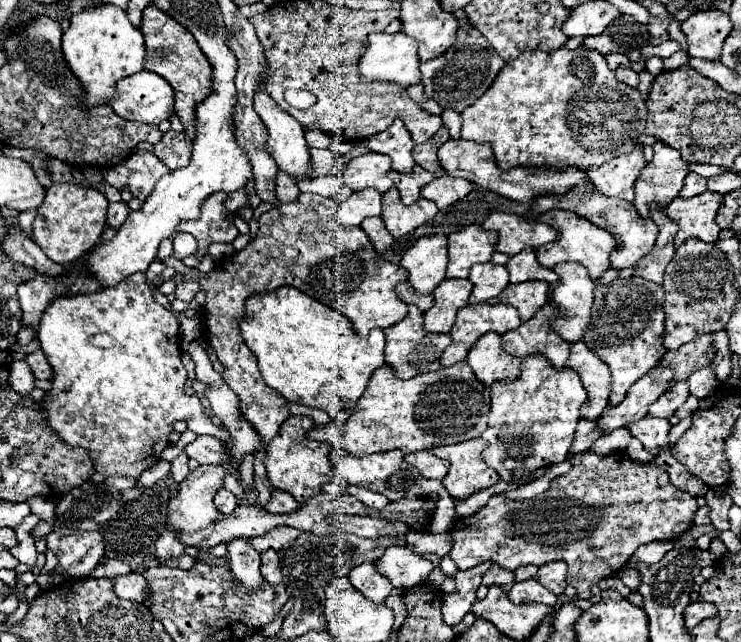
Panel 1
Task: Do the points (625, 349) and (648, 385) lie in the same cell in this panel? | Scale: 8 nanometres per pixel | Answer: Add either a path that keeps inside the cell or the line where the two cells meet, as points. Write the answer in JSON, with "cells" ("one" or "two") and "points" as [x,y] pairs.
{"cells":"two","points":[[608,407],[617,407],[619,404],[622,404],[626,398],[627,390],[639,378],[646,376],[652,369],[657,367]]}

